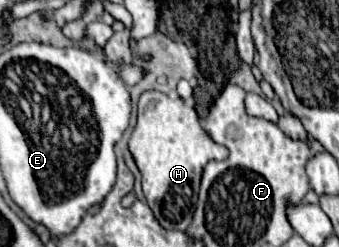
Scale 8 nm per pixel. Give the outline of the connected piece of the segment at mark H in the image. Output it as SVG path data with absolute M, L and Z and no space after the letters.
M146 91L140 97L138 123L136 123L132 137L130 137L130 151L136 159L138 169L142 171L142 187L144 187L144 195L146 195L150 209L154 211L156 219L160 221L160 225L164 229L178 229L178 231L186 231L188 225L192 223L204 165L212 159L226 159L228 157L228 149L224 149L224 145L216 145L208 137L208 133L204 133L204 127L200 125L200 117L194 107L188 107L184 103L184 99L180 99L180 97L170 97L160 91Z

